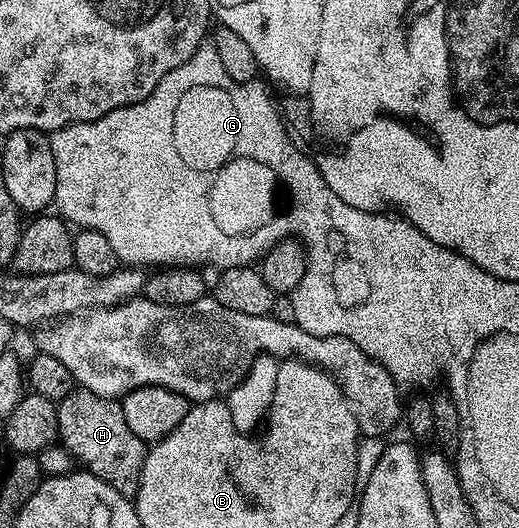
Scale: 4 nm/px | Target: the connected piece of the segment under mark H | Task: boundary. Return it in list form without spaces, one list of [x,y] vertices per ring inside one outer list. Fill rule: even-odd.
[[[73,388],[66,399],[56,407],[58,415],[58,441],[68,449],[77,462],[80,461],[87,472],[98,479],[108,481],[114,491],[123,497],[135,498],[140,482],[140,472],[144,466],[146,443],[130,431],[126,415],[122,415],[120,401],[111,397],[94,395],[94,391]]]

